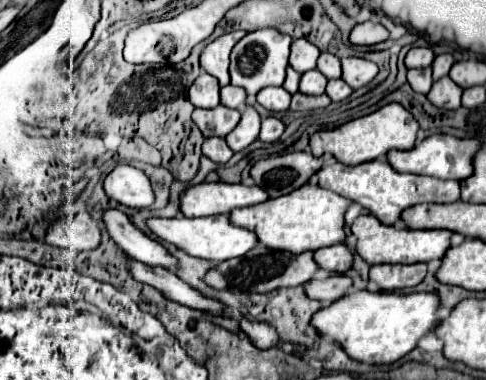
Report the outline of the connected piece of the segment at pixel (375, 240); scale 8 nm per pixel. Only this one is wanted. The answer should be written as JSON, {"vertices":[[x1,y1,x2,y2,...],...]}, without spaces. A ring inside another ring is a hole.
{"vertices":[[359,215,353,221,351,233,357,237,357,253,369,263,427,263,431,259,443,259,451,247,451,231,413,231,395,225,381,225,373,215]]}

